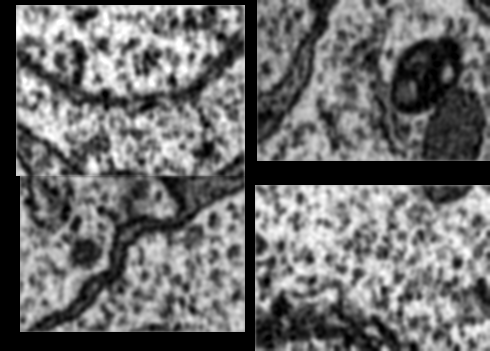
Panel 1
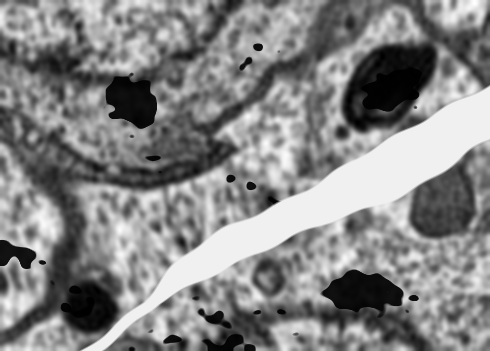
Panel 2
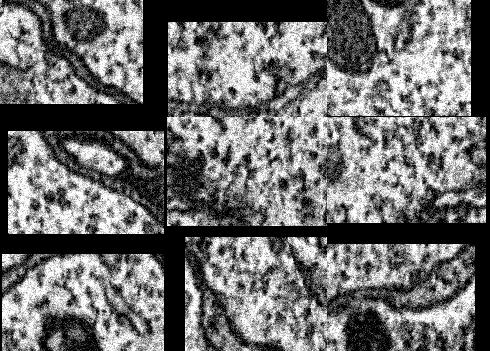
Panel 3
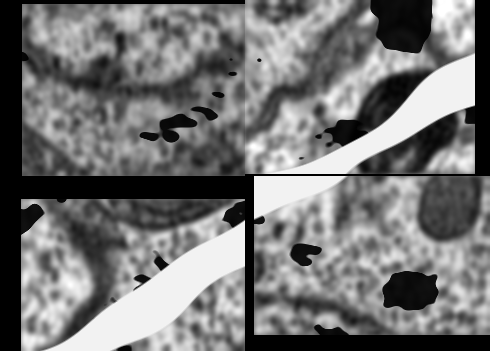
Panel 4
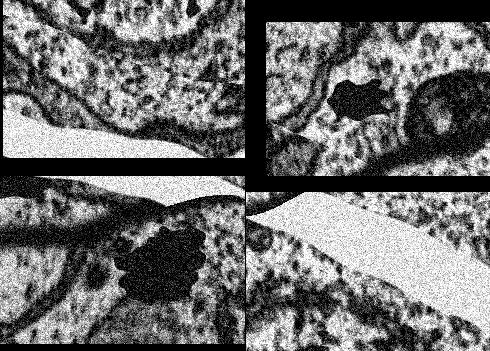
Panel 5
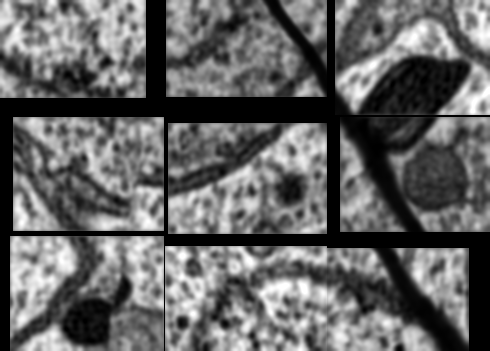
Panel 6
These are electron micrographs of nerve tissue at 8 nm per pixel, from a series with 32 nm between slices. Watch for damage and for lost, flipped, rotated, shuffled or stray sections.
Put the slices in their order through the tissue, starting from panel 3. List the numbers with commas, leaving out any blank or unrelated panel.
3, 1, 5, 4, 2, 6

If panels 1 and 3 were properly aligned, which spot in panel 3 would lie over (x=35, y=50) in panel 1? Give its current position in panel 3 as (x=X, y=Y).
(x=316, y=65)

